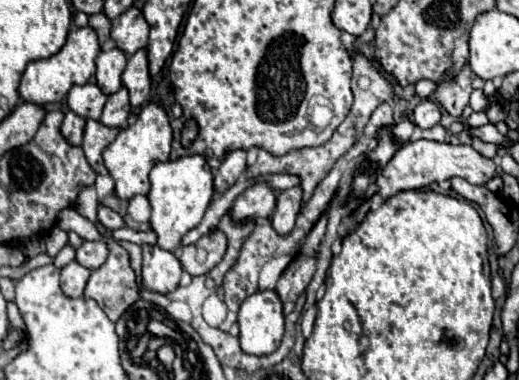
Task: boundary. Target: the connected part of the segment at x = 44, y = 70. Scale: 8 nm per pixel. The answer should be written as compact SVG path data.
M72 26L68 32L68 40L58 54L44 60L34 60L28 64L20 82L20 98L40 106L50 102L60 102L74 84L86 84L92 78L92 74L96 72L98 54L100 54L100 44L98 44L98 36L94 28Z

